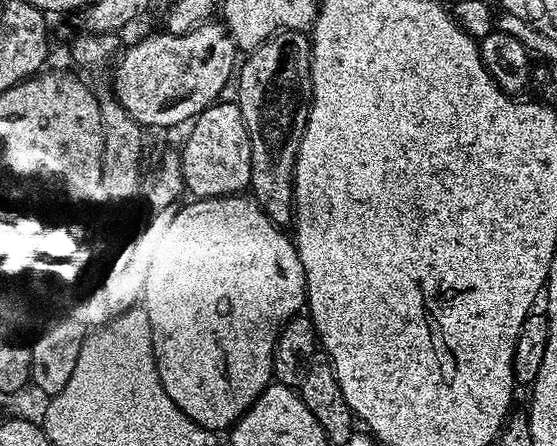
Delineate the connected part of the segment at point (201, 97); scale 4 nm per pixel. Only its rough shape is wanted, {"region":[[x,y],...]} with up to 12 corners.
{"region":[[227,25],[161,30],[110,87],[148,130],[187,125],[237,71]]}

